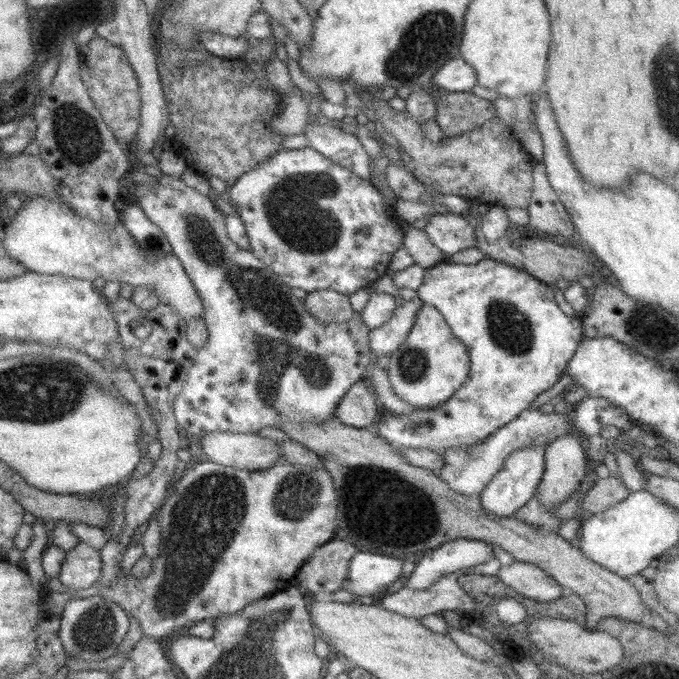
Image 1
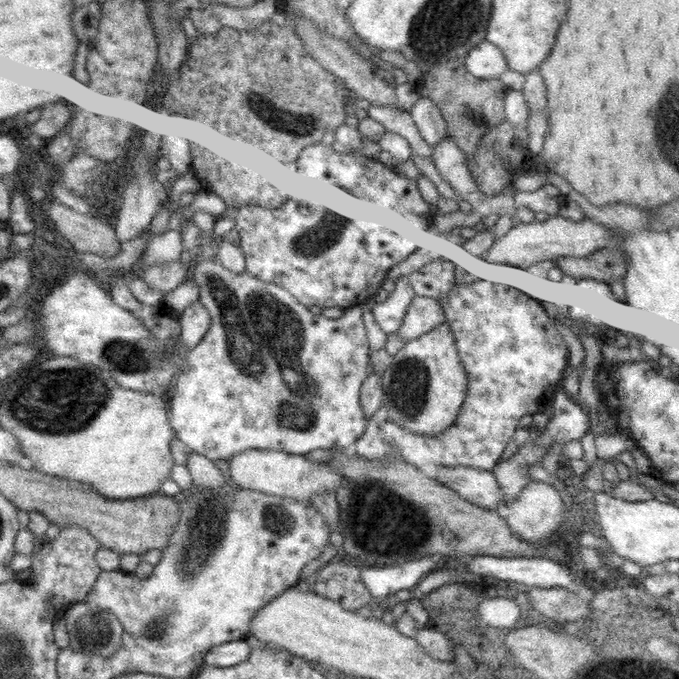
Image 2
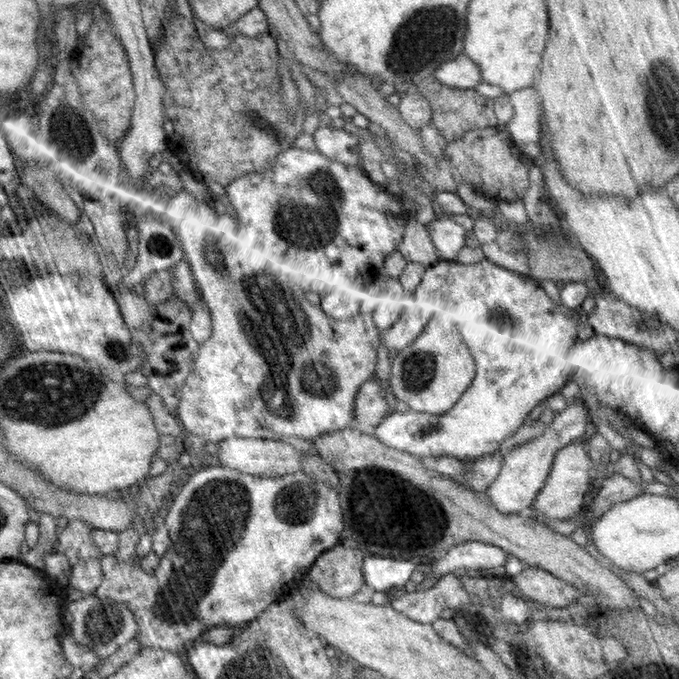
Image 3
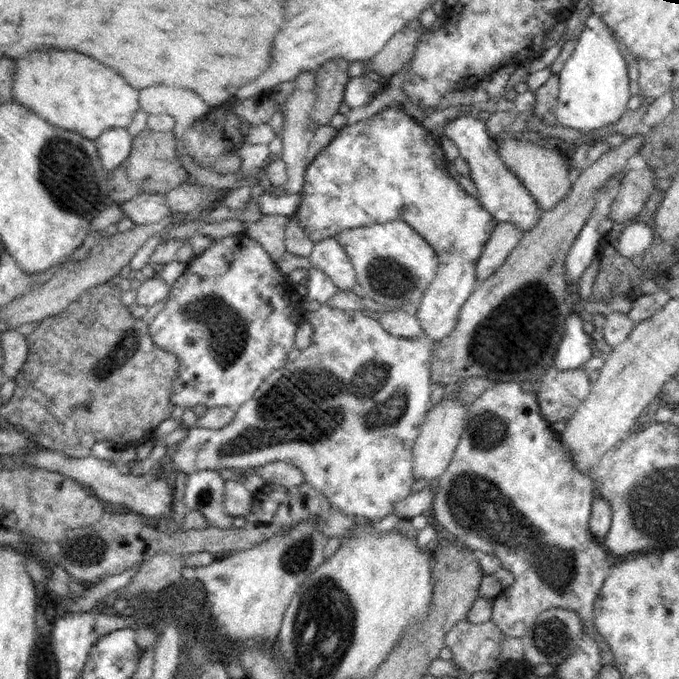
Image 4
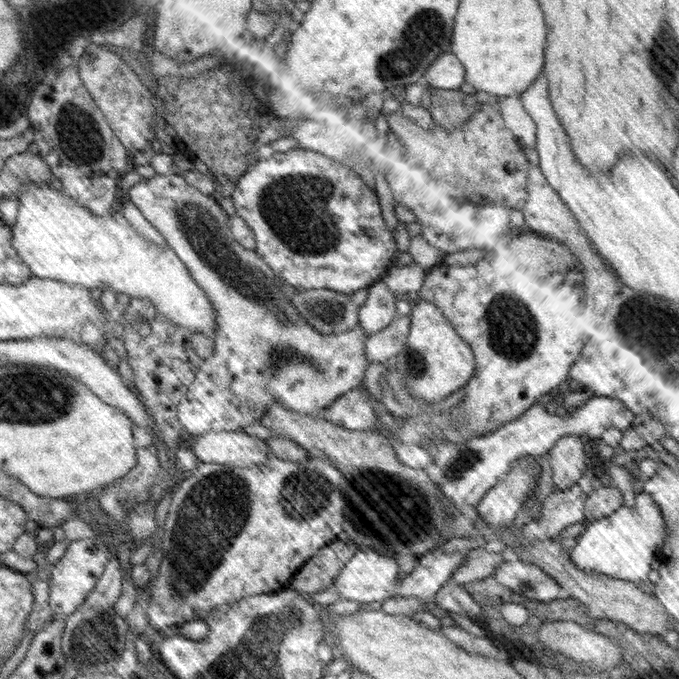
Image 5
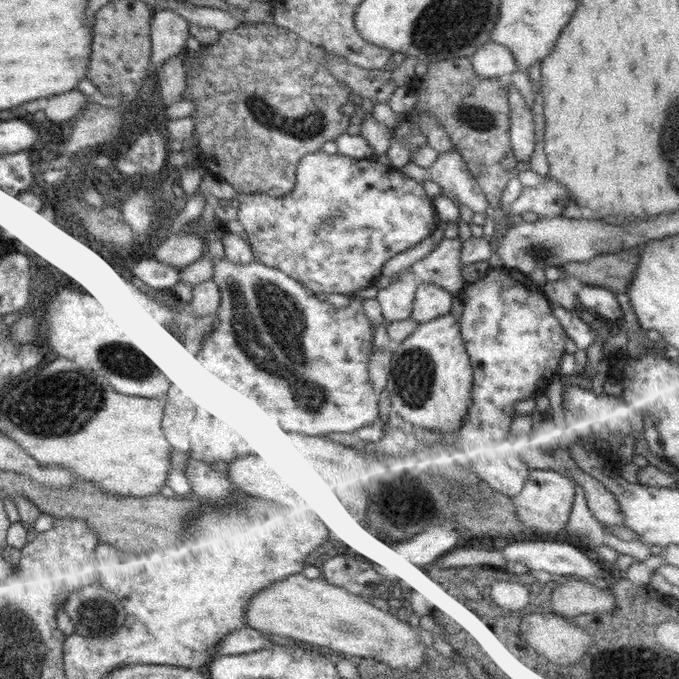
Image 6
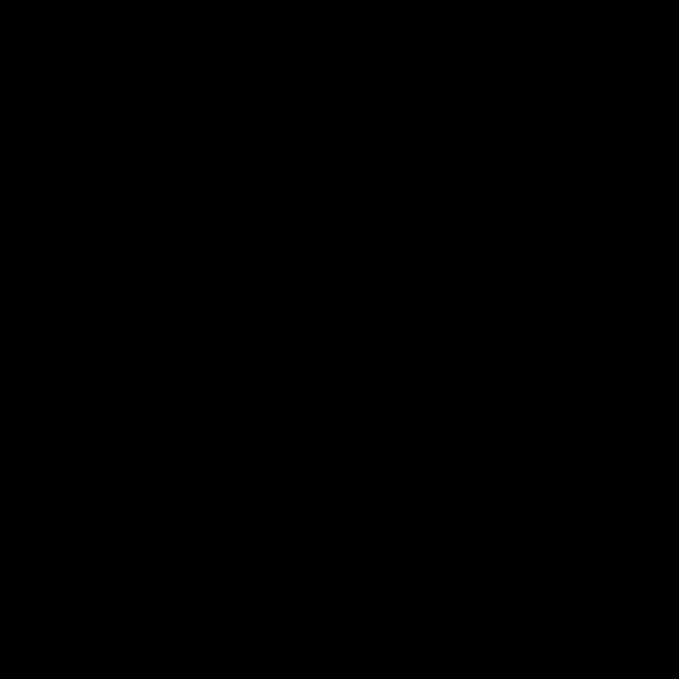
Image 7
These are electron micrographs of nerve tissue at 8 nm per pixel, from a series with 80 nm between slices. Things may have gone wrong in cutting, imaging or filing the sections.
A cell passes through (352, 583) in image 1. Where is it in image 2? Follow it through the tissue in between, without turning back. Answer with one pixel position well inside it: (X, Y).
(381, 582)

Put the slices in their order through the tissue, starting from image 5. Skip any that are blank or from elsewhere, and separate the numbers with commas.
5, 1, 3, 4, 2, 6

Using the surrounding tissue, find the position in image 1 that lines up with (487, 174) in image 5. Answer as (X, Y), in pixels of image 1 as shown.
(490, 176)

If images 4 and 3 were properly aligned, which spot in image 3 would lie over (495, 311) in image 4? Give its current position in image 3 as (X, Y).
(410, 486)

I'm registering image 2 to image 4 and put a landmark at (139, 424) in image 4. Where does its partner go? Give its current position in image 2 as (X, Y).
(207, 173)

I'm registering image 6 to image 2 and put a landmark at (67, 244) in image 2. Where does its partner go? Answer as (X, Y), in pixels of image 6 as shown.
(74, 228)

